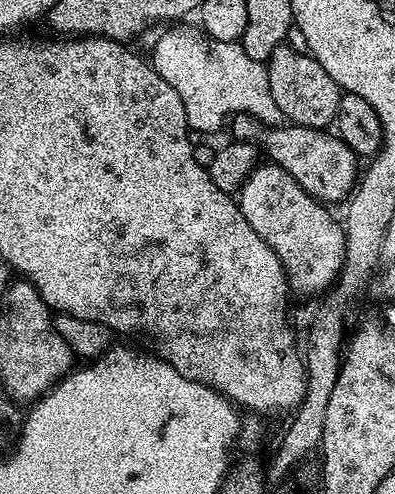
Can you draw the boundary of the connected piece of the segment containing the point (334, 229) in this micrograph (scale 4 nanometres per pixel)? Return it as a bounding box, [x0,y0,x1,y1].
[237,163,347,295]

